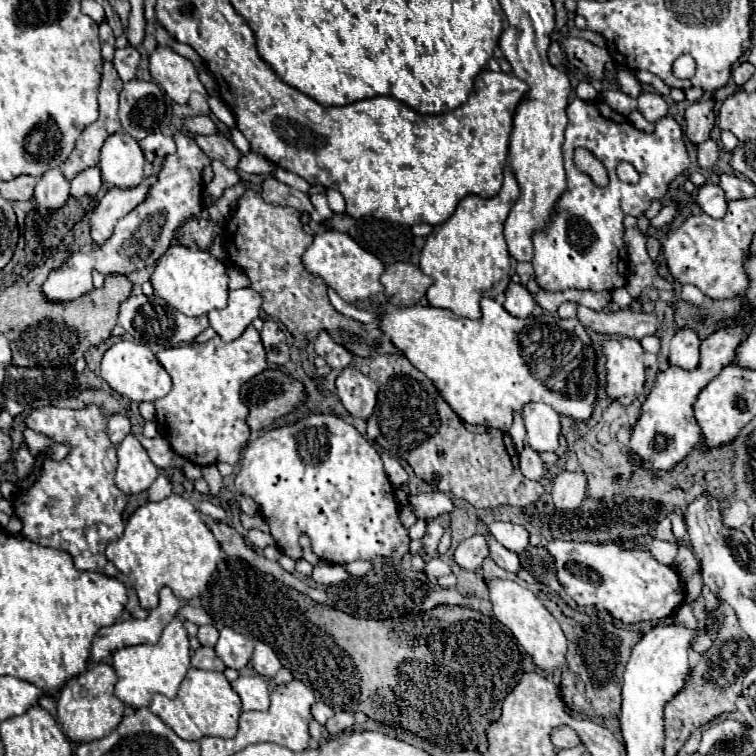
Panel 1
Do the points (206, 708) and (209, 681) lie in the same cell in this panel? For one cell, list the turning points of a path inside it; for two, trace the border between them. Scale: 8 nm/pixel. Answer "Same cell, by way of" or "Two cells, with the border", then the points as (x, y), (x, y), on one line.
Same cell, by way of (204, 705), (212, 690)

